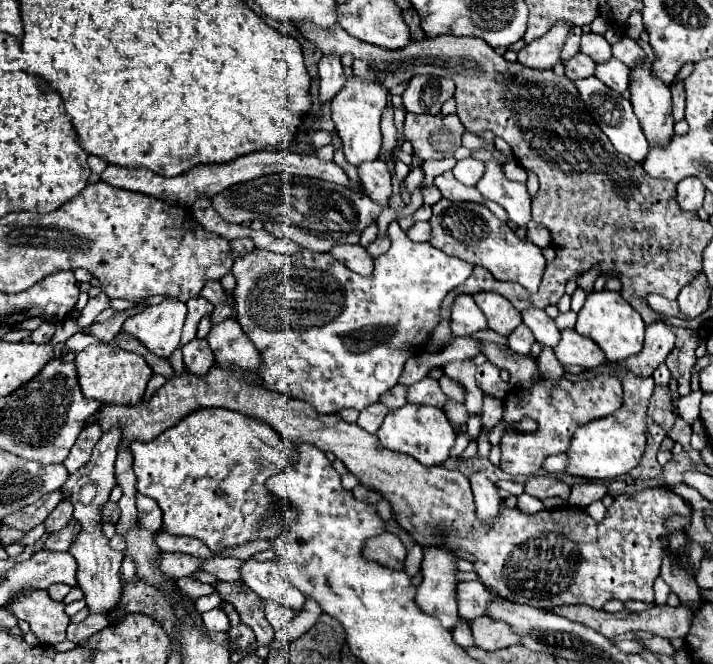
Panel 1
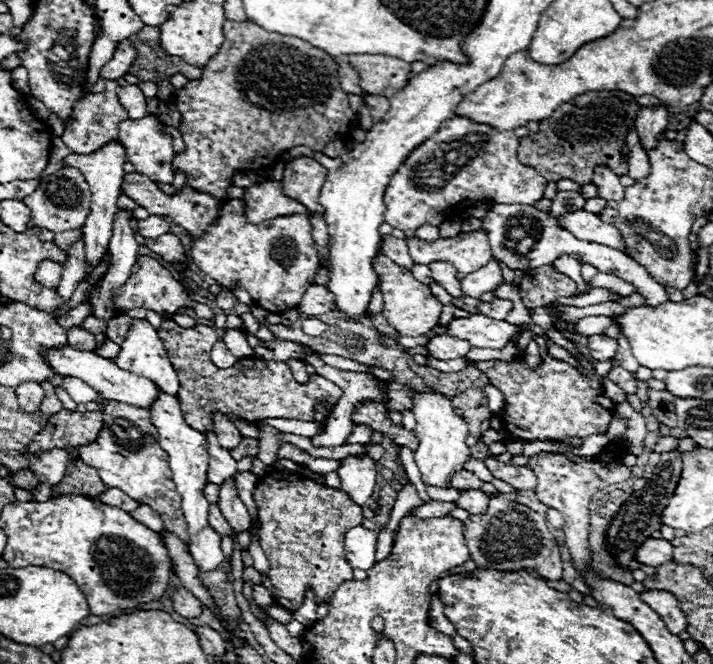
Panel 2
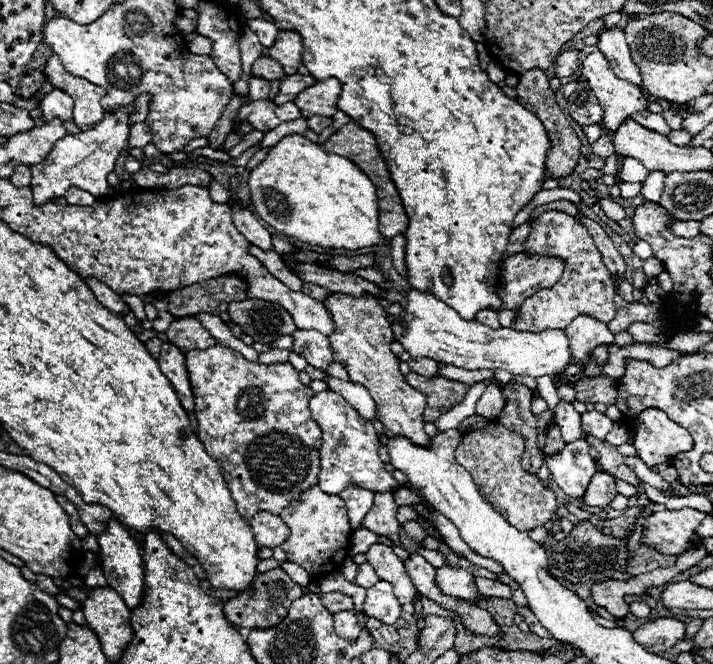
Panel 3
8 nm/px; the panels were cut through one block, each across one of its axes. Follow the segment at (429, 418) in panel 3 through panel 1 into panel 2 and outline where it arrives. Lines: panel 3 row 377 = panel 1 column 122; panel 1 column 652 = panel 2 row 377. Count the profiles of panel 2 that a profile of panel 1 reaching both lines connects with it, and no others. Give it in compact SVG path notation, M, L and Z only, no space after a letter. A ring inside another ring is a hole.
M570 338L576 342L578 350L584 358L578 362L590 372L590 378L580 376L580 372L566 362L556 360L552 356L542 358L542 366L538 370L530 370L524 360L516 360L514 364L498 364L496 360L476 362L474 366L482 370L488 380L504 394L504 408L500 412L504 426L516 426L520 430L508 430L510 434L522 440L564 440L570 436L592 436L604 434L608 430L610 420L614 418L614 410L610 400L604 394L600 376L590 366L590 354L586 352L586 338Z

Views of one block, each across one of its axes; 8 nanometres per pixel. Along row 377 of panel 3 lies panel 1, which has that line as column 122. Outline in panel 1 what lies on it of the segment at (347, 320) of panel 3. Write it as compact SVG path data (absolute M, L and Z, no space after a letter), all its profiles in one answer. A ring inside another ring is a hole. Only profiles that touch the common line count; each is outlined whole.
M98 342L82 352L76 352L76 370L82 394L102 404L138 404L148 380L152 378L152 370L140 354L126 352L114 342Z

